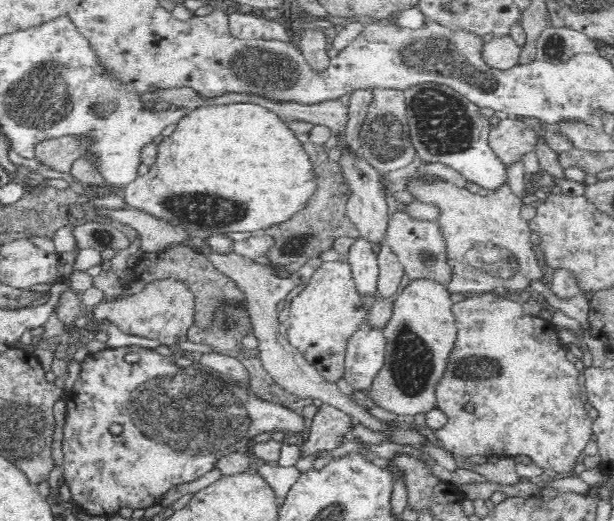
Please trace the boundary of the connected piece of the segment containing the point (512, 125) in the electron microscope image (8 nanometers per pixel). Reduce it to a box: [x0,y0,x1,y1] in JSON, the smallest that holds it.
[487,118,548,164]

